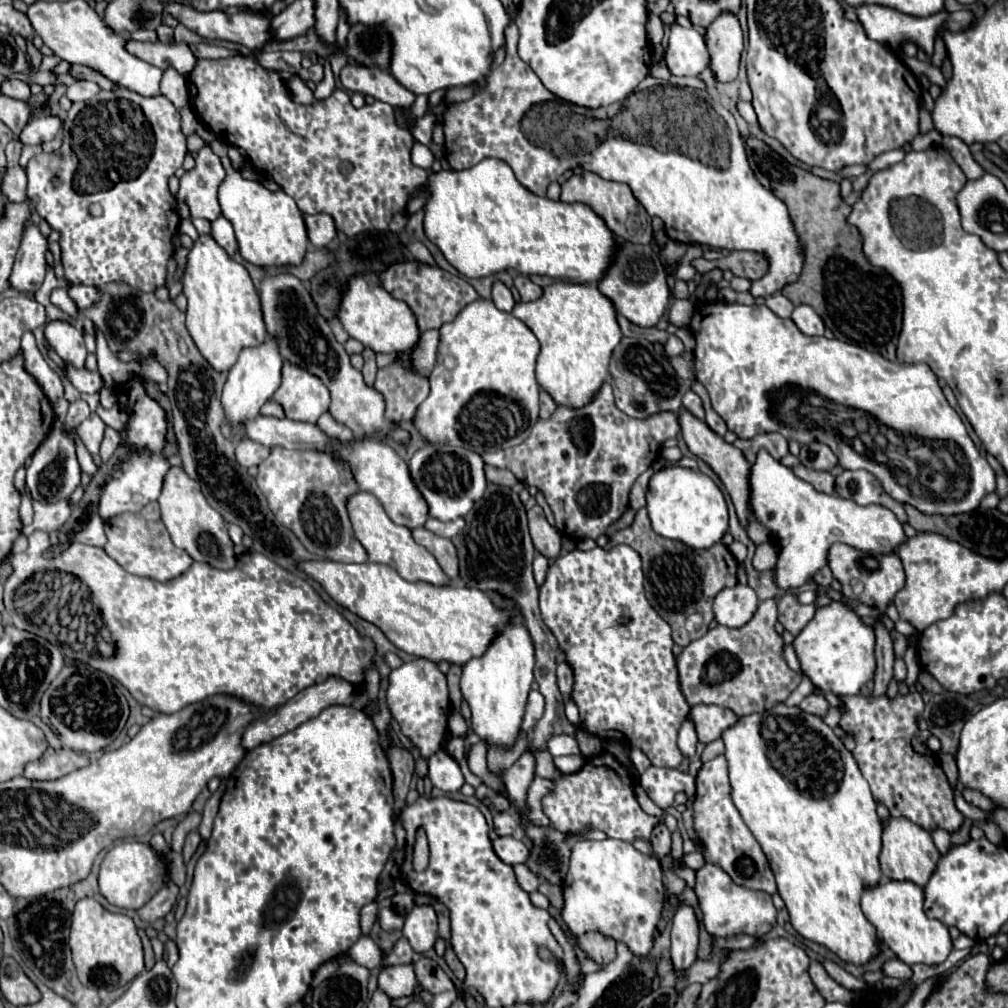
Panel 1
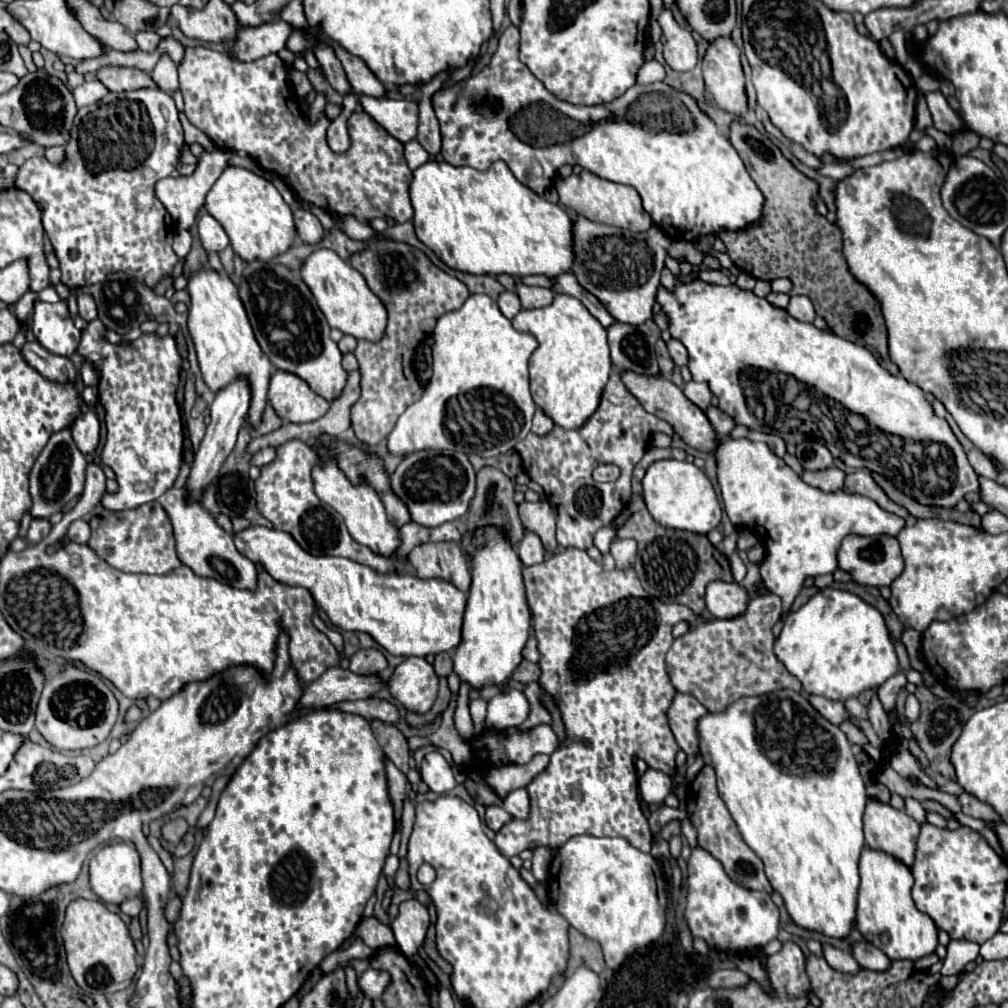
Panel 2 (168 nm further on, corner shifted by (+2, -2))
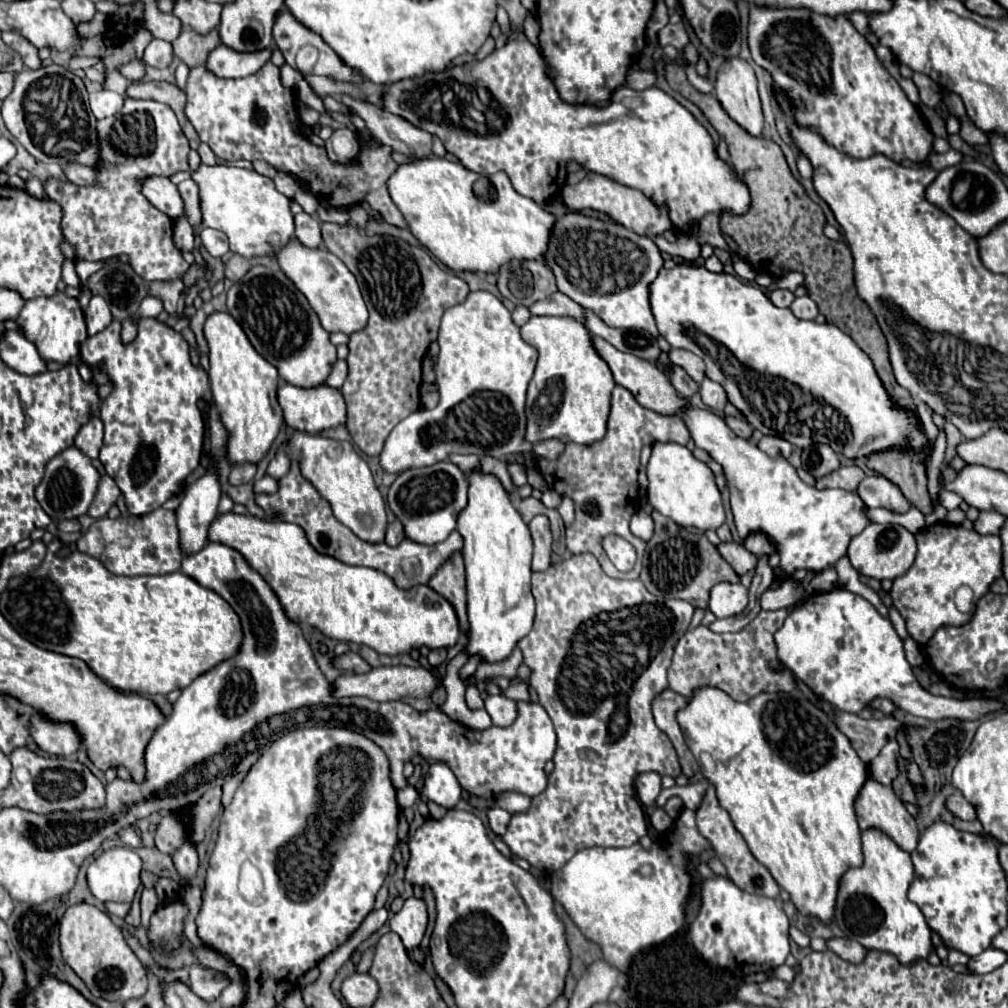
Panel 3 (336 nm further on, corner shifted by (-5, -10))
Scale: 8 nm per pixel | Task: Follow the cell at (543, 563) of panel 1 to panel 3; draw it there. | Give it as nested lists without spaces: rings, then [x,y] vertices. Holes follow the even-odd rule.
[[[533,517],[529,531],[533,537],[533,571],[545,571],[551,565],[551,531],[547,517]]]

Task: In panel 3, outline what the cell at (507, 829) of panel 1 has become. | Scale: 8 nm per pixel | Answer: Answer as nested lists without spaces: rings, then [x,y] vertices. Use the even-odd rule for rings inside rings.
[[[493,807],[489,809],[489,825],[491,825],[491,831],[495,835],[505,835],[507,831],[507,825],[511,821],[511,815],[505,811],[505,809],[499,809],[499,807]]]

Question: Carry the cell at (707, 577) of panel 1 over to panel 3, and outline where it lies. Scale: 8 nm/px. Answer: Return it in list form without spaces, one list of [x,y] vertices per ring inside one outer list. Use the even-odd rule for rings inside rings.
[[[653,511],[655,533],[647,541],[647,549],[643,555],[643,571],[641,581],[649,593],[665,599],[683,599],[693,607],[707,611],[709,609],[709,591],[721,581],[739,583],[739,575],[731,569],[731,565],[719,555],[717,547],[709,543],[705,535],[691,533],[691,529],[677,527],[671,519],[665,519],[659,511]]]

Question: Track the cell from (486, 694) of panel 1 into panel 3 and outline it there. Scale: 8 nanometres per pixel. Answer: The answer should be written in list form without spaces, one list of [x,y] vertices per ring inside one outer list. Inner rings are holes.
[[[471,473],[469,507],[457,519],[457,531],[465,539],[463,559],[467,569],[467,611],[469,643],[467,655],[479,655],[485,663],[505,661],[517,643],[529,635],[535,619],[531,595],[531,535],[521,515],[509,501],[499,479],[485,473]]]

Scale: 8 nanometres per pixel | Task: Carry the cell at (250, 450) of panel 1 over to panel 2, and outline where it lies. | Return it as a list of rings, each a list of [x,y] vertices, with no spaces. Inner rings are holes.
[[[274,447],[262,449],[262,451],[258,451],[258,453],[252,455],[252,465],[256,465],[256,467],[264,467],[264,465],[272,463],[274,457],[276,457],[276,449],[274,449]]]

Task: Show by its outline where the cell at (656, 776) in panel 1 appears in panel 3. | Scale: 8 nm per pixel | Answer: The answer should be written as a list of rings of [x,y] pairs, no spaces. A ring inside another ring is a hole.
[[[641,773],[635,779],[637,797],[645,807],[655,807],[655,801],[661,793],[661,775],[657,773]]]

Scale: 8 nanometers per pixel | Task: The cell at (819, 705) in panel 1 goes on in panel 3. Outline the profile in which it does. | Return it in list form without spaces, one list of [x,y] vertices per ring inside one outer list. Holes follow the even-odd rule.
[[[833,711],[833,721],[839,727],[839,731],[849,737],[853,749],[857,751],[863,763],[875,759],[887,743],[887,739],[895,737],[897,729],[905,729],[905,725],[899,723],[895,717],[863,719],[855,713],[845,711]]]

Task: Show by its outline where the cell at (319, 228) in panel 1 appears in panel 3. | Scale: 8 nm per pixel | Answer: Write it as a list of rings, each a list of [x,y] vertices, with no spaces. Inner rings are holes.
[[[297,213],[295,215],[295,237],[305,245],[305,247],[319,247],[323,237],[321,237],[321,223],[307,213]]]

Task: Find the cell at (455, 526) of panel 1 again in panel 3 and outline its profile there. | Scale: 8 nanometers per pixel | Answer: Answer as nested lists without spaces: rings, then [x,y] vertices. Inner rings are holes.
[[[291,461],[291,469],[285,477],[279,479],[279,487],[275,493],[259,493],[255,495],[255,503],[265,511],[267,519],[271,521],[287,521],[287,523],[297,523],[303,531],[307,541],[313,545],[313,549],[321,555],[335,557],[347,565],[361,565],[361,567],[371,567],[377,571],[383,571],[389,575],[401,589],[409,589],[421,583],[427,583],[431,575],[455,553],[463,549],[463,537],[459,531],[453,531],[443,543],[437,545],[423,545],[411,539],[403,539],[397,547],[389,547],[387,543],[377,543],[369,545],[361,541],[351,529],[347,529],[343,523],[339,523],[333,517],[333,511],[329,503],[319,495],[319,491],[303,477],[299,461]]]

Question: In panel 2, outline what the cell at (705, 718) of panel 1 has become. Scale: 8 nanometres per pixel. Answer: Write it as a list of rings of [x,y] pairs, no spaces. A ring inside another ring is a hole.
[[[676,693],[670,707],[668,707],[668,723],[676,737],[678,747],[688,755],[692,761],[698,753],[698,733],[696,733],[696,721],[706,715],[706,707],[702,707],[694,695]]]

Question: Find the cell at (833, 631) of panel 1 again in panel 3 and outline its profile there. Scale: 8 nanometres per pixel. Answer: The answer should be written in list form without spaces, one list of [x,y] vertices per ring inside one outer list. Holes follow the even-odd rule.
[[[833,589],[807,597],[801,607],[791,609],[783,627],[775,635],[779,661],[803,681],[819,701],[833,705],[839,711],[859,713],[875,697],[891,699],[899,709],[937,719],[979,719],[987,713],[1001,711],[1003,703],[997,699],[949,699],[935,697],[921,689],[911,665],[903,653],[903,641],[867,599],[847,589]]]

